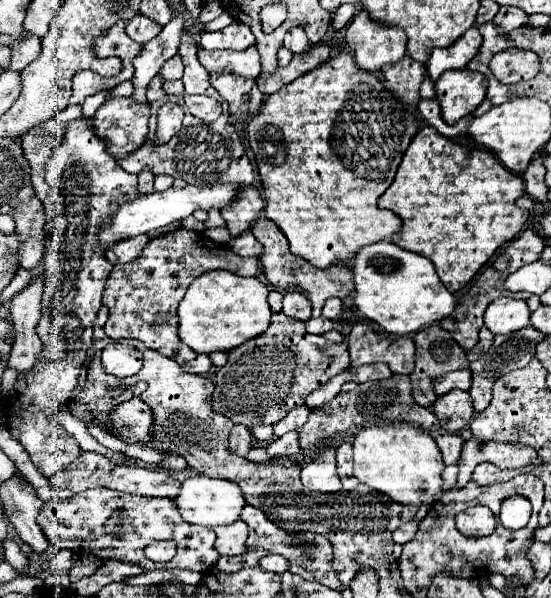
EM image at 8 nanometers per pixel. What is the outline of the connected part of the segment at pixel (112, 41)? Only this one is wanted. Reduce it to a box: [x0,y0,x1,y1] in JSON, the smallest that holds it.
[71,20,141,104]

